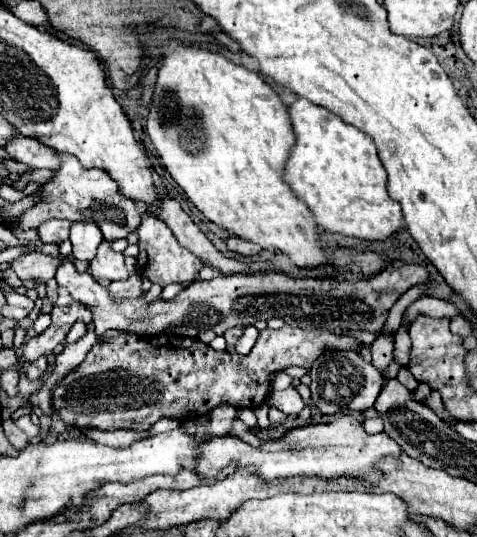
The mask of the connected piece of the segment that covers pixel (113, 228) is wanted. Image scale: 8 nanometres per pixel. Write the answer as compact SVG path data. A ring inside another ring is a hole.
M62 154L62 166L56 170L56 176L44 184L36 194L40 194L40 204L26 210L20 220L20 230L38 228L42 222L50 218L68 218L72 222L76 220L94 220L100 224L100 230L104 238L116 240L116 238L128 238L140 226L140 212L136 208L136 202L122 196L118 190L118 184L108 176L108 172L98 168L84 168L80 162L70 156Z

